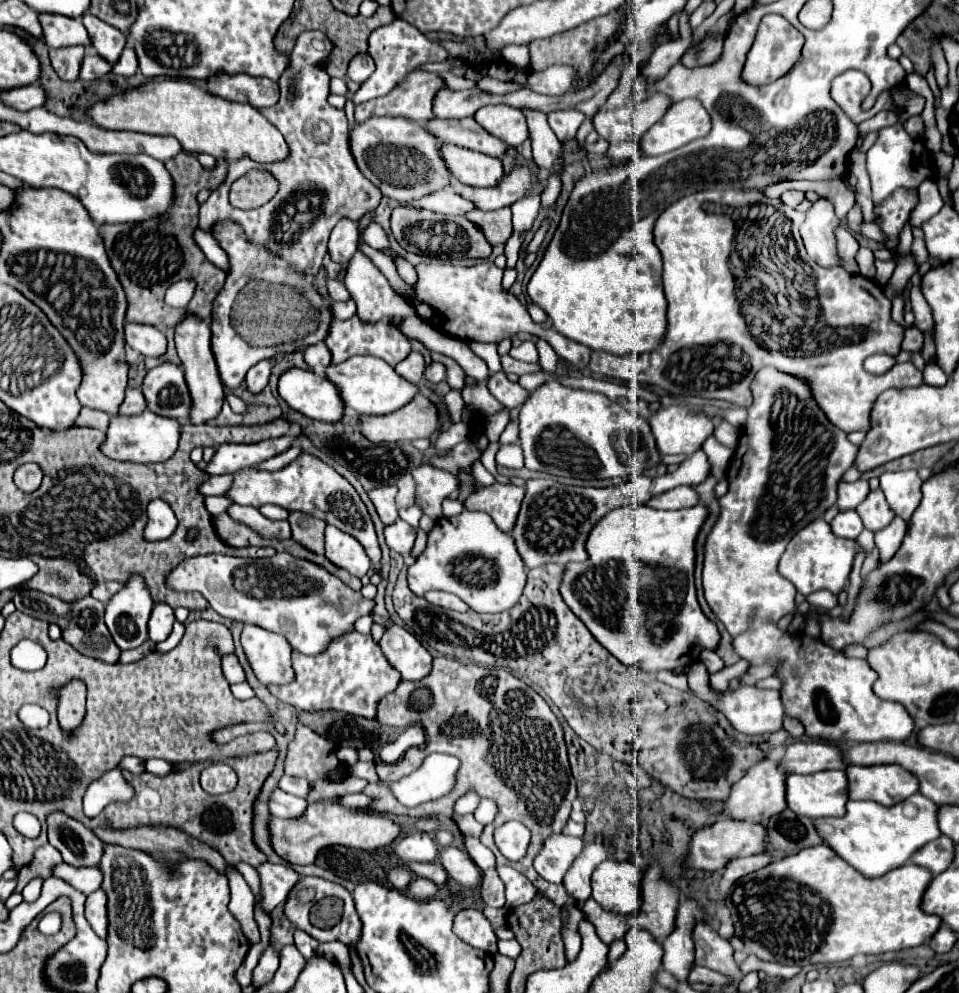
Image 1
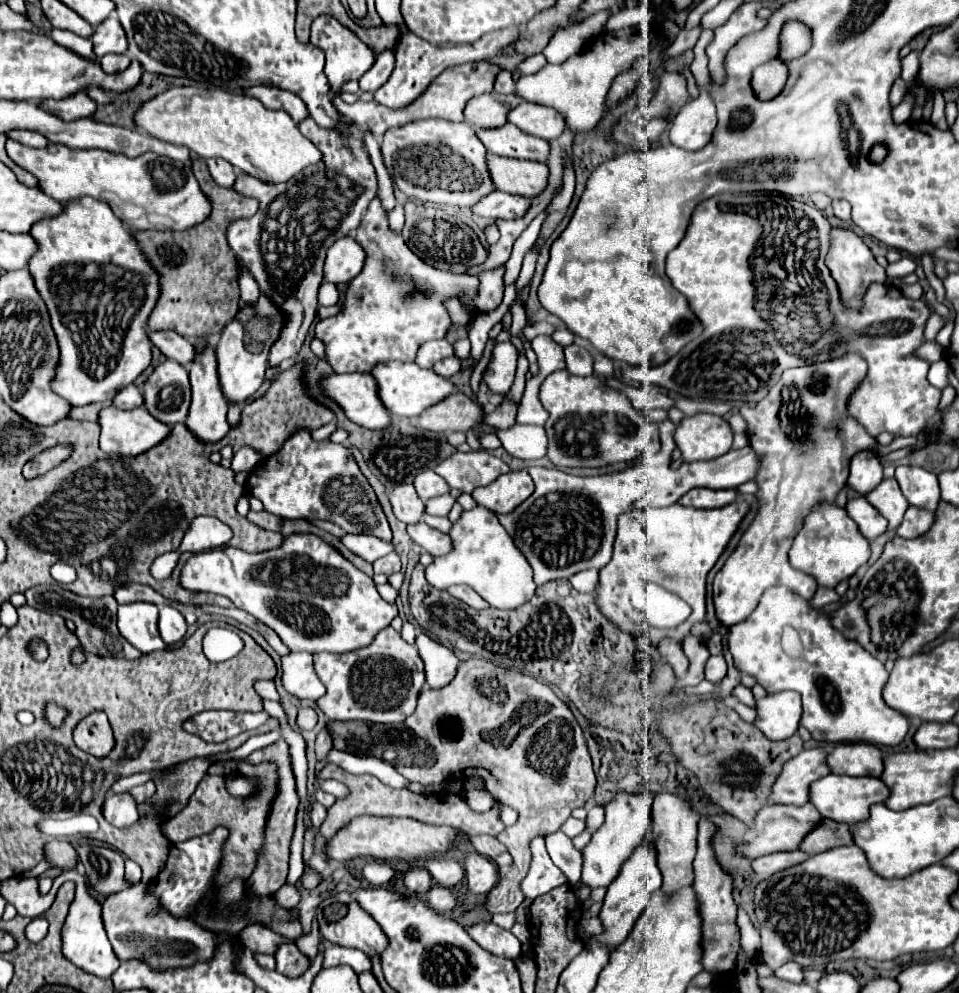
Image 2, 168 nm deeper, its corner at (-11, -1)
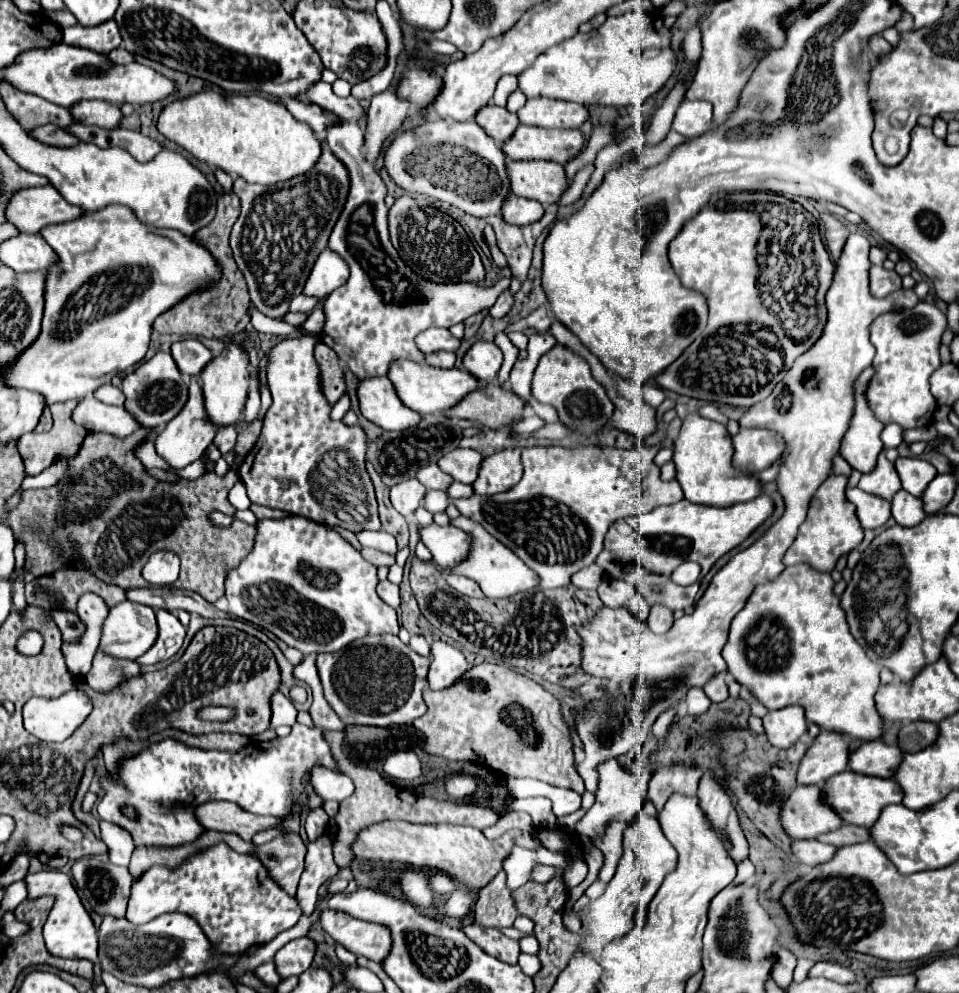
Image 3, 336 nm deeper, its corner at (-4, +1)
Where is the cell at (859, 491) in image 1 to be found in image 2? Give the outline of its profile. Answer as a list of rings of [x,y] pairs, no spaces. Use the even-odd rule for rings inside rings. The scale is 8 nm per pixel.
[[[861,450],[851,458],[851,474],[847,480],[849,488],[867,494],[875,486],[879,486],[879,482],[883,480],[883,466],[881,458],[875,454],[877,452],[873,450]]]

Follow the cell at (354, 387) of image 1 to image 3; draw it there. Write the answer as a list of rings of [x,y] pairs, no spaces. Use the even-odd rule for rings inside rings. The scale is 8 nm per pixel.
[[[402,358],[388,366],[388,378],[394,384],[394,390],[398,398],[404,402],[404,406],[418,412],[420,416],[444,412],[454,404],[458,404],[470,390],[476,390],[480,386],[480,382],[466,370],[458,370],[458,368],[442,370],[442,368],[432,368],[426,362],[412,362]]]

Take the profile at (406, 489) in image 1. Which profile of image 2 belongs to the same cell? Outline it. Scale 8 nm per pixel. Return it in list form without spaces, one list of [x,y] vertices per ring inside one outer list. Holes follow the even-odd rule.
[[[425,470],[421,472],[417,478],[415,478],[415,488],[417,488],[417,494],[421,500],[429,500],[433,496],[441,496],[441,494],[447,494],[451,488],[447,486],[447,482],[435,474],[433,470]]]

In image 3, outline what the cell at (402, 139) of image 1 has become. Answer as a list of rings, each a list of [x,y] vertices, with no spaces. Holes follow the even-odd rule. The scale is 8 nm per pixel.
[[[426,120],[412,130],[398,132],[384,152],[384,166],[402,190],[432,196],[478,218],[498,214],[510,192],[504,164],[502,150],[474,120]]]

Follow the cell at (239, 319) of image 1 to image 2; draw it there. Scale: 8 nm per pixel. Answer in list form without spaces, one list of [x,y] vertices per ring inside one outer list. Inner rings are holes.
[[[261,292],[257,300],[257,308],[241,308],[239,316],[231,320],[231,324],[225,326],[217,346],[217,376],[221,384],[223,396],[231,404],[245,404],[247,398],[251,398],[259,390],[259,380],[265,378],[265,364],[269,356],[269,348],[275,342],[275,324],[269,318],[279,318],[275,312],[275,306],[267,296]]]

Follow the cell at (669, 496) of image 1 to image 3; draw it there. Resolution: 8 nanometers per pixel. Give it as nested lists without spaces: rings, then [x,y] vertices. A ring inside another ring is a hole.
[[[688,414],[674,442],[676,478],[682,486],[684,498],[694,504],[706,504],[706,506],[718,506],[718,508],[726,508],[726,506],[756,498],[762,490],[762,484],[754,476],[746,476],[734,470],[730,464],[732,454],[734,454],[732,438],[726,426],[714,420],[706,420],[700,414]]]

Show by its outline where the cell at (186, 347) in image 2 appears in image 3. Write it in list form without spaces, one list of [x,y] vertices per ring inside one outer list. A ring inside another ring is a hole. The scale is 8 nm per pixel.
[[[186,338],[172,344],[172,358],[184,376],[192,376],[202,372],[202,368],[210,362],[212,352],[200,340]]]

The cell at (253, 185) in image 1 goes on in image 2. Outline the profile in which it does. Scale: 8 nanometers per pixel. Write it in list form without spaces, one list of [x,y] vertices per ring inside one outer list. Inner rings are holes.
[[[193,162],[193,174],[201,182],[201,190],[211,198],[213,212],[199,228],[187,232],[135,232],[139,246],[147,252],[151,264],[161,274],[161,296],[149,318],[149,330],[173,330],[185,338],[221,334],[225,324],[239,312],[239,260],[227,244],[227,226],[239,218],[257,212],[257,202],[241,196],[233,188],[221,188],[209,174],[205,162]]]

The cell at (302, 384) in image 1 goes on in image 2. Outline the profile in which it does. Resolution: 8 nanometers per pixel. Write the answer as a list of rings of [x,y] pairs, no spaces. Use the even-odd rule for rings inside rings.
[[[333,374],[321,380],[323,390],[341,404],[349,420],[371,430],[391,424],[391,414],[379,398],[379,386],[371,374]]]

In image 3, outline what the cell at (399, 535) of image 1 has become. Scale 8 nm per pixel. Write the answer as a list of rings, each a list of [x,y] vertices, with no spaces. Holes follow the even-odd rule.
[[[418,526],[418,534],[426,548],[432,552],[432,560],[442,568],[456,566],[468,554],[470,536],[456,526]]]

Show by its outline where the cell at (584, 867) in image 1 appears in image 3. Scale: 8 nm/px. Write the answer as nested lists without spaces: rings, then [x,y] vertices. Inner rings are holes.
[[[610,758],[606,760],[598,772],[600,772],[600,786],[598,786],[598,792],[596,792],[596,804],[586,812],[586,816],[576,824],[576,830],[590,836],[592,840],[600,838],[604,834],[604,830],[608,828],[610,822],[614,820],[624,820],[624,822],[634,822],[636,820],[636,814],[640,812],[642,808],[642,802],[644,802],[644,796],[646,796],[646,790],[648,790],[648,780],[652,776],[652,766],[648,764],[642,764],[638,768],[638,774],[634,772],[626,772],[622,770],[622,766]]]

